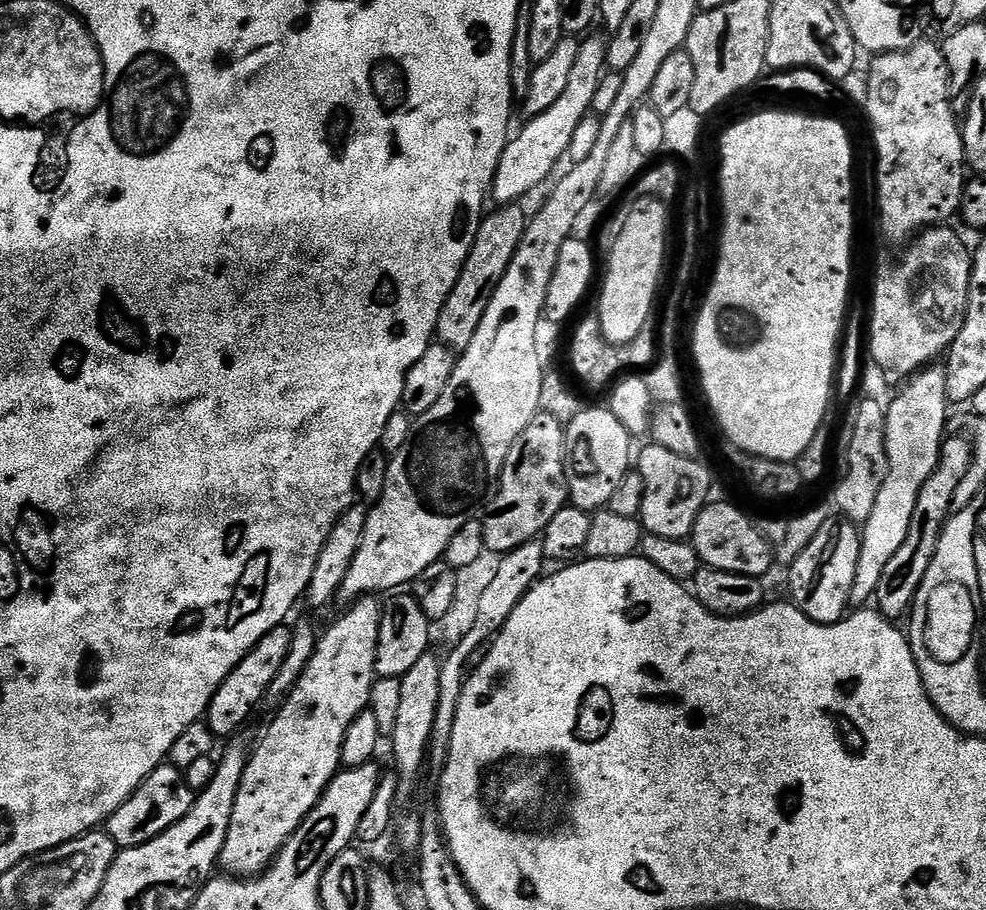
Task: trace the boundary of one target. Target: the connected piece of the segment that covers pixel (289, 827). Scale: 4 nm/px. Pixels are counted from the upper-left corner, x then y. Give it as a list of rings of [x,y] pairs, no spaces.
[[[376,598],[358,600],[345,611],[348,613],[341,620],[334,621],[325,632],[323,629],[322,635],[317,639],[316,649],[302,674],[302,678],[298,678],[298,682],[294,685],[292,691],[288,693],[286,699],[279,705],[279,708],[281,707],[280,713],[273,718],[272,725],[265,730],[264,737],[260,740],[260,745],[254,748],[254,751],[249,755],[248,765],[242,774],[242,782],[238,786],[238,798],[234,802],[234,814],[230,814],[230,830],[226,830],[226,842],[220,851],[218,864],[221,869],[225,868],[228,871],[225,873],[231,874],[236,878],[255,878],[267,872],[272,867],[272,861],[280,855],[285,842],[300,829],[300,823],[314,810],[314,806],[320,801],[322,794],[328,788],[328,783],[335,778],[337,772],[341,771],[340,755],[342,754],[342,742],[346,738],[346,730],[350,730],[354,718],[358,718],[358,714],[362,714],[369,707],[372,698],[372,686],[377,679],[376,651],[380,641],[380,613],[382,611],[381,601],[378,601],[379,599]]]

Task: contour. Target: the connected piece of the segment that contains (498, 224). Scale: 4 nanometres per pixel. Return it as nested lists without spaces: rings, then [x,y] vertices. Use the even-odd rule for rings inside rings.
[[[519,203],[496,206],[493,207],[493,212],[491,209],[481,219],[480,229],[474,238],[474,246],[470,246],[470,254],[462,266],[462,274],[458,278],[454,290],[450,290],[450,298],[446,298],[446,306],[442,306],[438,318],[435,339],[445,348],[463,350],[466,346],[470,346],[474,334],[478,334],[478,322],[482,322],[482,314],[486,314],[486,306],[490,306],[490,302],[494,298],[494,290],[498,290],[498,282],[502,282],[502,274],[506,274],[506,266],[510,266],[510,258],[514,258],[530,219],[529,213],[524,213],[520,207]]]

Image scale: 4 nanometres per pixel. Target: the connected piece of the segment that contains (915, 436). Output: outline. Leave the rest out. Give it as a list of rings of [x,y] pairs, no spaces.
[[[925,366],[916,373],[915,376],[909,376],[907,380],[903,381],[899,385],[900,393],[893,398],[892,401],[887,401],[886,411],[884,414],[884,445],[886,446],[886,458],[888,459],[888,473],[886,474],[886,482],[882,482],[882,490],[878,490],[878,498],[874,498],[874,510],[870,510],[870,518],[863,521],[862,531],[860,532],[860,553],[858,554],[858,574],[854,574],[854,590],[852,591],[852,604],[856,606],[864,606],[869,603],[875,597],[876,591],[878,590],[878,582],[882,582],[882,573],[886,570],[886,565],[890,562],[890,558],[894,558],[894,554],[898,554],[898,549],[902,547],[902,542],[906,542],[906,530],[910,530],[910,518],[914,518],[914,505],[918,503],[918,494],[922,490],[922,486],[926,486],[926,478],[930,478],[930,474],[934,474],[934,470],[938,466],[940,461],[940,446],[944,443],[946,439],[946,431],[944,432],[944,427],[948,424],[948,408],[950,409],[950,401],[948,398],[948,391],[946,390],[946,374],[944,373],[944,368],[940,366]]]

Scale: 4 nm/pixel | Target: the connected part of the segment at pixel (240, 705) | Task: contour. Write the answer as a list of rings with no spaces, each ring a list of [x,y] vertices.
[[[281,626],[270,630],[270,634],[266,634],[262,642],[258,642],[258,646],[254,646],[254,650],[250,650],[250,654],[242,658],[242,662],[238,662],[238,666],[226,678],[226,682],[222,682],[222,686],[214,694],[206,713],[208,729],[217,738],[235,737],[239,733],[236,731],[251,718],[252,711],[260,703],[265,703],[270,690],[270,682],[274,682],[278,670],[282,670],[282,662],[286,662],[286,654],[290,654],[291,641],[291,627]]]

